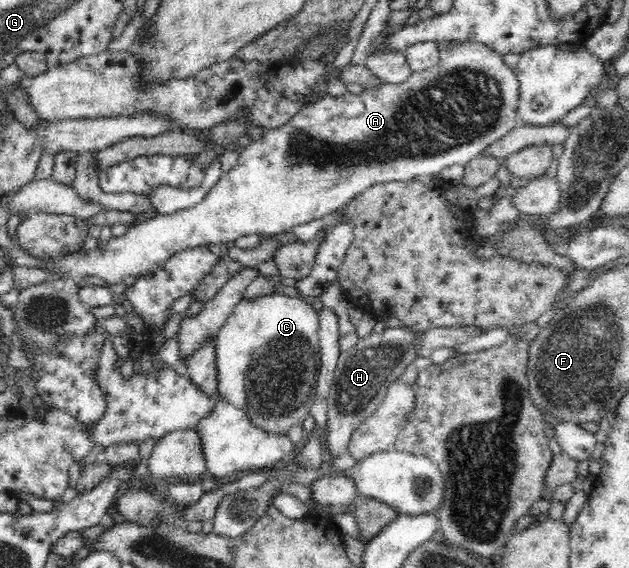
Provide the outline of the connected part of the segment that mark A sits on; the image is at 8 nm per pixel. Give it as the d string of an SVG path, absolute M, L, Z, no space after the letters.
M475 41L452 43L447 49L440 50L440 60L438 60L436 66L420 72L413 72L412 76L406 82L400 84L383 82L378 86L374 86L374 88L364 89L359 94L352 94L346 91L345 94L334 96L327 92L313 103L307 103L298 114L292 116L292 120L288 124L282 124L278 128L270 128L270 130L264 131L260 139L254 140L248 146L240 148L236 165L221 175L216 184L210 188L208 194L196 206L174 212L174 214L157 215L156 218L143 221L141 224L130 227L124 236L120 236L119 238L113 238L112 236L104 247L100 245L89 254L86 254L81 249L74 253L47 257L40 260L47 261L52 259L57 266L48 270L60 273L60 275L63 275L62 279L69 278L72 280L70 278L71 275L80 275L85 278L86 276L99 276L106 283L116 285L117 283L122 283L123 279L127 278L127 276L138 277L154 272L154 270L164 265L172 256L190 248L199 248L200 246L207 246L209 244L220 246L221 243L228 243L231 240L236 241L248 235L288 235L295 226L306 224L315 219L321 219L328 214L332 214L335 210L342 209L352 199L366 192L366 190L375 184L382 184L384 182L408 182L412 178L418 178L418 176L438 176L439 171L444 170L446 166L454 166L454 164L465 166L469 160L476 158L476 155L482 154L484 148L492 146L496 140L500 140L508 132L512 132L516 128L516 125L522 123L518 118L518 104L520 104L520 83L518 83L518 77L514 73L514 69L506 65L501 54L494 52L489 46L476 43Z

